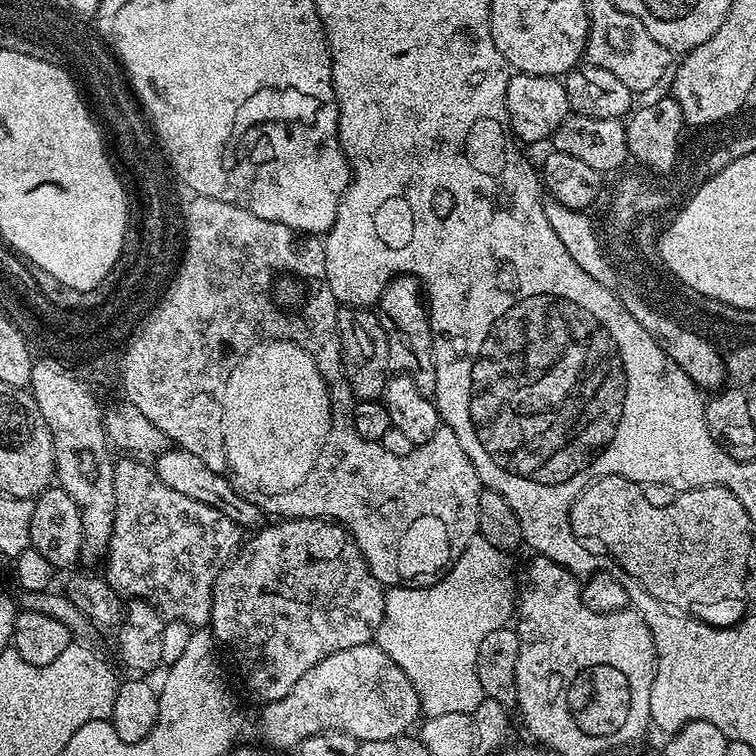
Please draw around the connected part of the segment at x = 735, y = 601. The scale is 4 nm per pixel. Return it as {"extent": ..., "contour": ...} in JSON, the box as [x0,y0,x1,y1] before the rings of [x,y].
{"extent":[568,476,754,628],"contour":[[[604,476],[600,480],[595,480],[593,484],[588,485],[577,496],[572,504],[572,509],[568,515],[568,520],[572,524],[572,533],[578,538],[587,538],[589,541],[597,540],[602,547],[608,548],[609,554],[616,559],[615,563],[623,568],[625,572],[630,573],[648,593],[654,598],[658,598],[661,604],[681,614],[694,616],[696,619],[702,620],[705,624],[710,624],[714,628],[731,628],[733,624],[737,624],[739,620],[744,618],[746,611],[744,583],[748,580],[748,563],[752,560],[752,532],[754,532],[754,525],[750,522],[742,502],[738,502],[738,498],[729,488],[722,488],[718,484],[709,484],[702,488],[690,488],[681,491],[679,494],[673,495],[676,497],[669,504],[651,504],[644,497],[644,492],[645,489],[641,485],[635,484],[633,480],[627,480],[621,476]]]}

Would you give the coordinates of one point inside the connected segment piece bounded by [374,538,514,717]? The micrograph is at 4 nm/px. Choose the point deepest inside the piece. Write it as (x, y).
(433, 632)

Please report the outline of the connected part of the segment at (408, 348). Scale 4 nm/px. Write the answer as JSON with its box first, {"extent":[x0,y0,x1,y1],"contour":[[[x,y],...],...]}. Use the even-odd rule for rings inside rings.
{"extent":[378,276,436,397],"contour":[[[415,276],[394,277],[378,301],[382,330],[386,330],[388,362],[393,373],[407,376],[418,394],[435,397],[436,367],[432,357],[432,332],[428,329],[428,306],[422,295],[422,285]]]}

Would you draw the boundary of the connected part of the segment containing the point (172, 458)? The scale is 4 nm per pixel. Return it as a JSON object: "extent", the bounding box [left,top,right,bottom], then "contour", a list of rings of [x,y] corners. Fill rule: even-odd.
{"extent":[154,446,265,530],"contour":[[[169,446],[155,457],[154,462],[157,478],[170,486],[170,490],[178,490],[178,494],[186,494],[186,498],[194,498],[194,502],[206,502],[206,506],[214,506],[214,510],[222,510],[222,514],[231,518],[233,524],[239,524],[241,529],[256,530],[265,523],[261,505],[243,491],[237,490],[228,477],[210,470],[210,466],[206,466],[198,454],[190,454],[185,448]]]}

